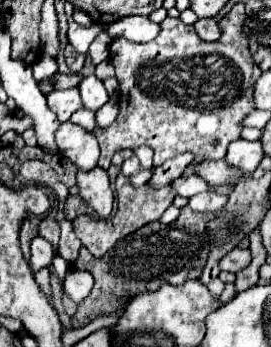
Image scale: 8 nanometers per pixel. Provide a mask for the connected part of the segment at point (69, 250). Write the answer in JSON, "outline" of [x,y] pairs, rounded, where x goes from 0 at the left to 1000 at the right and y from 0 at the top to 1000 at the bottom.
{"outline":[[[218,628],[221,663],[221,697],[214,697],[214,732],[251,749],[251,761],[273,761],[280,738],[288,738],[288,720],[295,720],[295,692],[280,686],[280,674],[269,660],[262,637],[244,634],[240,628]]]}

